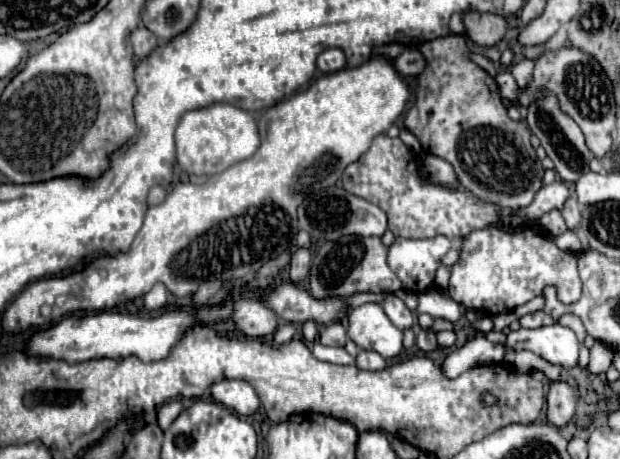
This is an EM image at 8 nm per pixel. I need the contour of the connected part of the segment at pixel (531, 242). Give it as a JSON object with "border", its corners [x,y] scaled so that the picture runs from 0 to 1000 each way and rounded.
{"border":[[[797,490],[761,503],[745,525],[745,556],[729,582],[723,634],[729,651],[752,673],[777,673],[790,686],[816,682],[852,660],[871,643],[881,621],[894,621],[900,651],[919,664],[935,647],[939,625],[929,573],[932,564],[926,551],[903,547],[881,512],[861,495],[826,503]]]}

